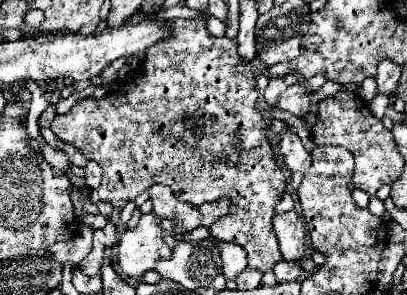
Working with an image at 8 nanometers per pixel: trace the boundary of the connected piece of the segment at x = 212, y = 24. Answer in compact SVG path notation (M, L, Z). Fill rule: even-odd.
M209 16L209 18L205 20L205 24L207 24L207 32L209 32L211 36L223 36L223 34L225 34L225 24L223 24L221 20L217 20L215 16Z

